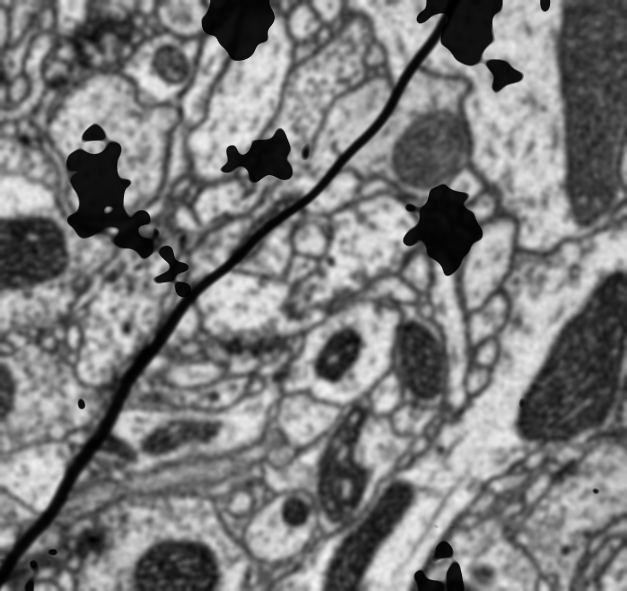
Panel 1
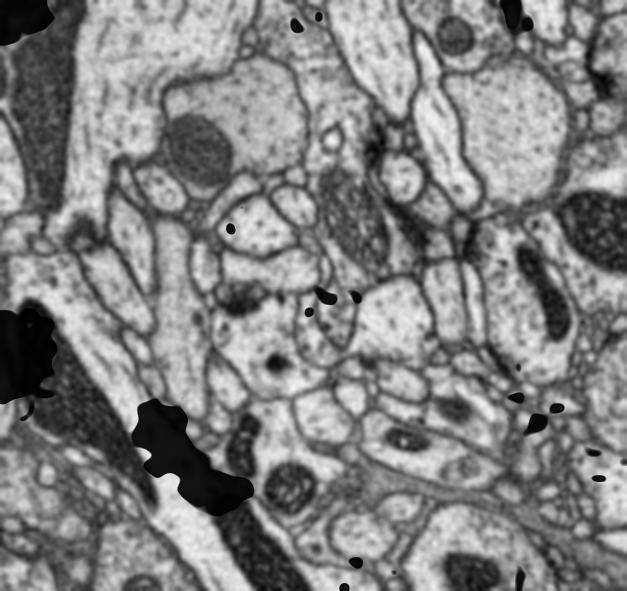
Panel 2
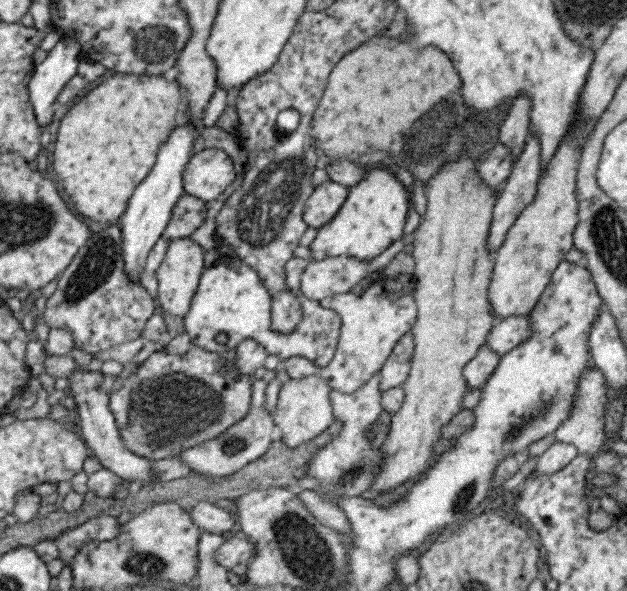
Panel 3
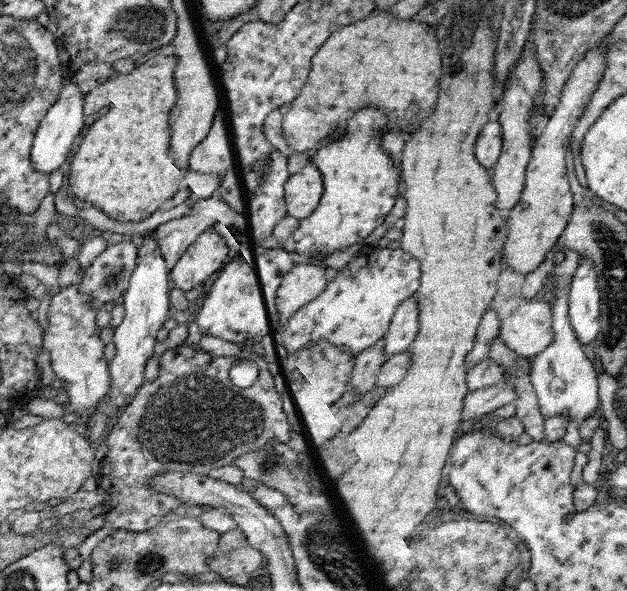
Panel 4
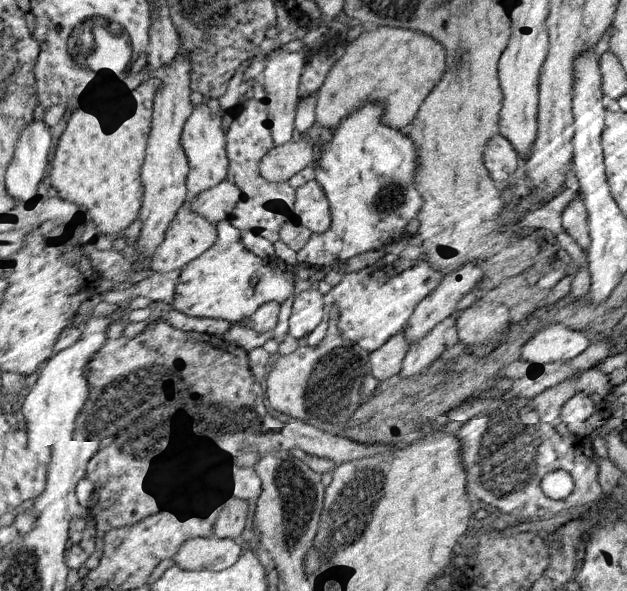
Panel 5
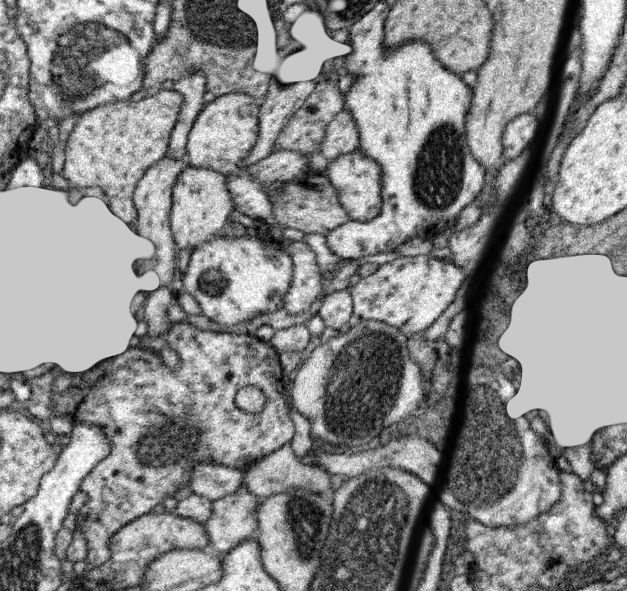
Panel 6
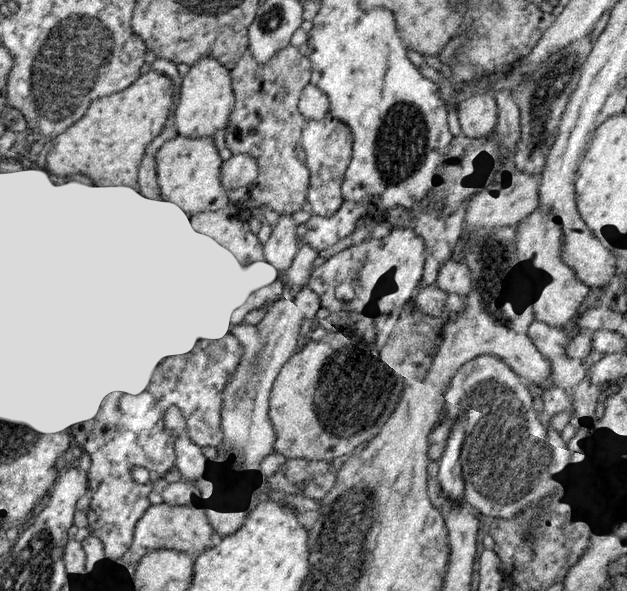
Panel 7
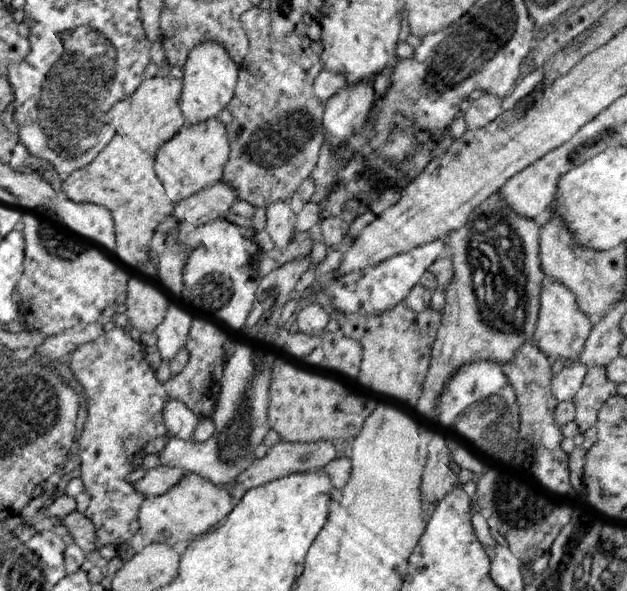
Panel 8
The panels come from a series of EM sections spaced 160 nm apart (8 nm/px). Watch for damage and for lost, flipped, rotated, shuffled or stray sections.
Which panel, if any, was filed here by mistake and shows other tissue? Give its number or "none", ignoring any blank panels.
none

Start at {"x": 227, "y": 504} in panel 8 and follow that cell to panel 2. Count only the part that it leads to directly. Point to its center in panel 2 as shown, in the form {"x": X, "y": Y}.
{"x": 470, "y": 551}

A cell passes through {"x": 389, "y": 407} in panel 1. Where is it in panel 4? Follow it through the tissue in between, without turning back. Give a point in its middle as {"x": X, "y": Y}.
{"x": 402, "y": 333}

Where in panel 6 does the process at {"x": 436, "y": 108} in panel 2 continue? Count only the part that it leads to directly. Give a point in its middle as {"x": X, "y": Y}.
{"x": 21, "y": 570}

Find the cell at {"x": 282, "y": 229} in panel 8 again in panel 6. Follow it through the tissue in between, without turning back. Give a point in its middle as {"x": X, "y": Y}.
{"x": 306, "y": 288}

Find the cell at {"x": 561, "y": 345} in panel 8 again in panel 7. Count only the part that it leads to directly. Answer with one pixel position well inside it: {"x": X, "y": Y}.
{"x": 539, "y": 241}

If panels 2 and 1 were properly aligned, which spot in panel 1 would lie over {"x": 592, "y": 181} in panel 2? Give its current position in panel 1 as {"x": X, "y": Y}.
{"x": 34, "y": 200}

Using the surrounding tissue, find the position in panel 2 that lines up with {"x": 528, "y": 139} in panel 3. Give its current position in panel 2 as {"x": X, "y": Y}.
{"x": 101, "y": 142}

